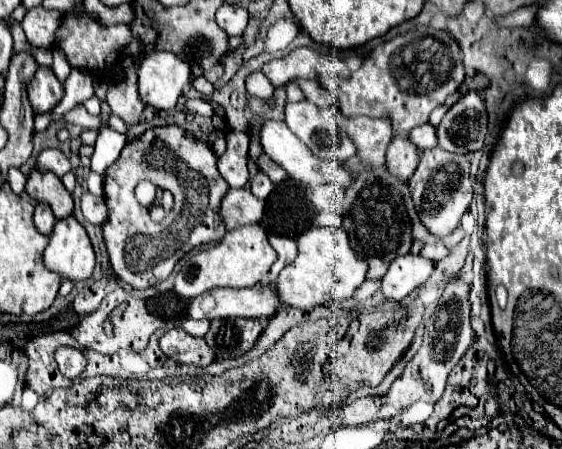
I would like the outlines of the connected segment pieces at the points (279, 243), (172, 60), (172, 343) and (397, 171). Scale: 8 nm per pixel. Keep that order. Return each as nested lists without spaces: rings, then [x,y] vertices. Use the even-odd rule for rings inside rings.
[[[270,237],[270,245],[272,245],[272,249],[278,253],[278,259],[276,259],[276,263],[272,265],[272,269],[270,269],[270,277],[272,277],[272,281],[278,277],[278,273],[286,267],[286,265],[290,265],[292,261],[294,261],[294,257],[296,257],[296,241],[294,239],[290,239],[290,237]]]
[[[154,51],[138,67],[140,99],[156,109],[174,109],[188,83],[190,65],[172,51]]]
[[[182,329],[166,331],[160,339],[160,349],[168,359],[176,361],[178,365],[204,369],[214,361],[214,353],[206,345],[206,341],[190,337]]]
[[[394,135],[390,149],[386,153],[386,169],[392,177],[400,181],[408,181],[418,165],[418,149],[410,145],[408,137]]]

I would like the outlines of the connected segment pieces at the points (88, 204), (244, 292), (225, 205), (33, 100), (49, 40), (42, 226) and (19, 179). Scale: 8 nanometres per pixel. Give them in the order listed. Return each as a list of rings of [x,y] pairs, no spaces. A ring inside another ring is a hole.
[[[92,193],[82,195],[82,213],[92,225],[102,225],[108,217],[108,209],[102,197],[96,197]]]
[[[250,287],[250,289],[212,289],[192,299],[188,307],[190,319],[262,319],[272,317],[280,305],[278,295],[272,287]]]
[[[242,187],[242,189],[230,189],[226,193],[226,201],[222,199],[220,215],[224,219],[226,231],[232,231],[242,225],[260,223],[262,211],[264,203],[258,201],[246,187]]]
[[[38,67],[28,83],[28,99],[34,113],[50,113],[64,97],[64,85],[56,79],[50,67]]]
[[[44,7],[30,9],[26,13],[24,21],[22,21],[22,27],[24,27],[24,33],[28,37],[28,43],[32,47],[52,49],[62,17],[64,15],[60,11],[48,11]]]
[[[38,203],[38,205],[36,205],[36,211],[34,211],[34,225],[36,225],[36,229],[38,229],[42,235],[50,235],[52,229],[54,229],[54,223],[56,223],[56,219],[54,219],[50,207]]]
[[[9,169],[7,182],[16,195],[22,195],[22,193],[24,193],[24,187],[26,187],[26,175],[24,175],[20,169]]]

